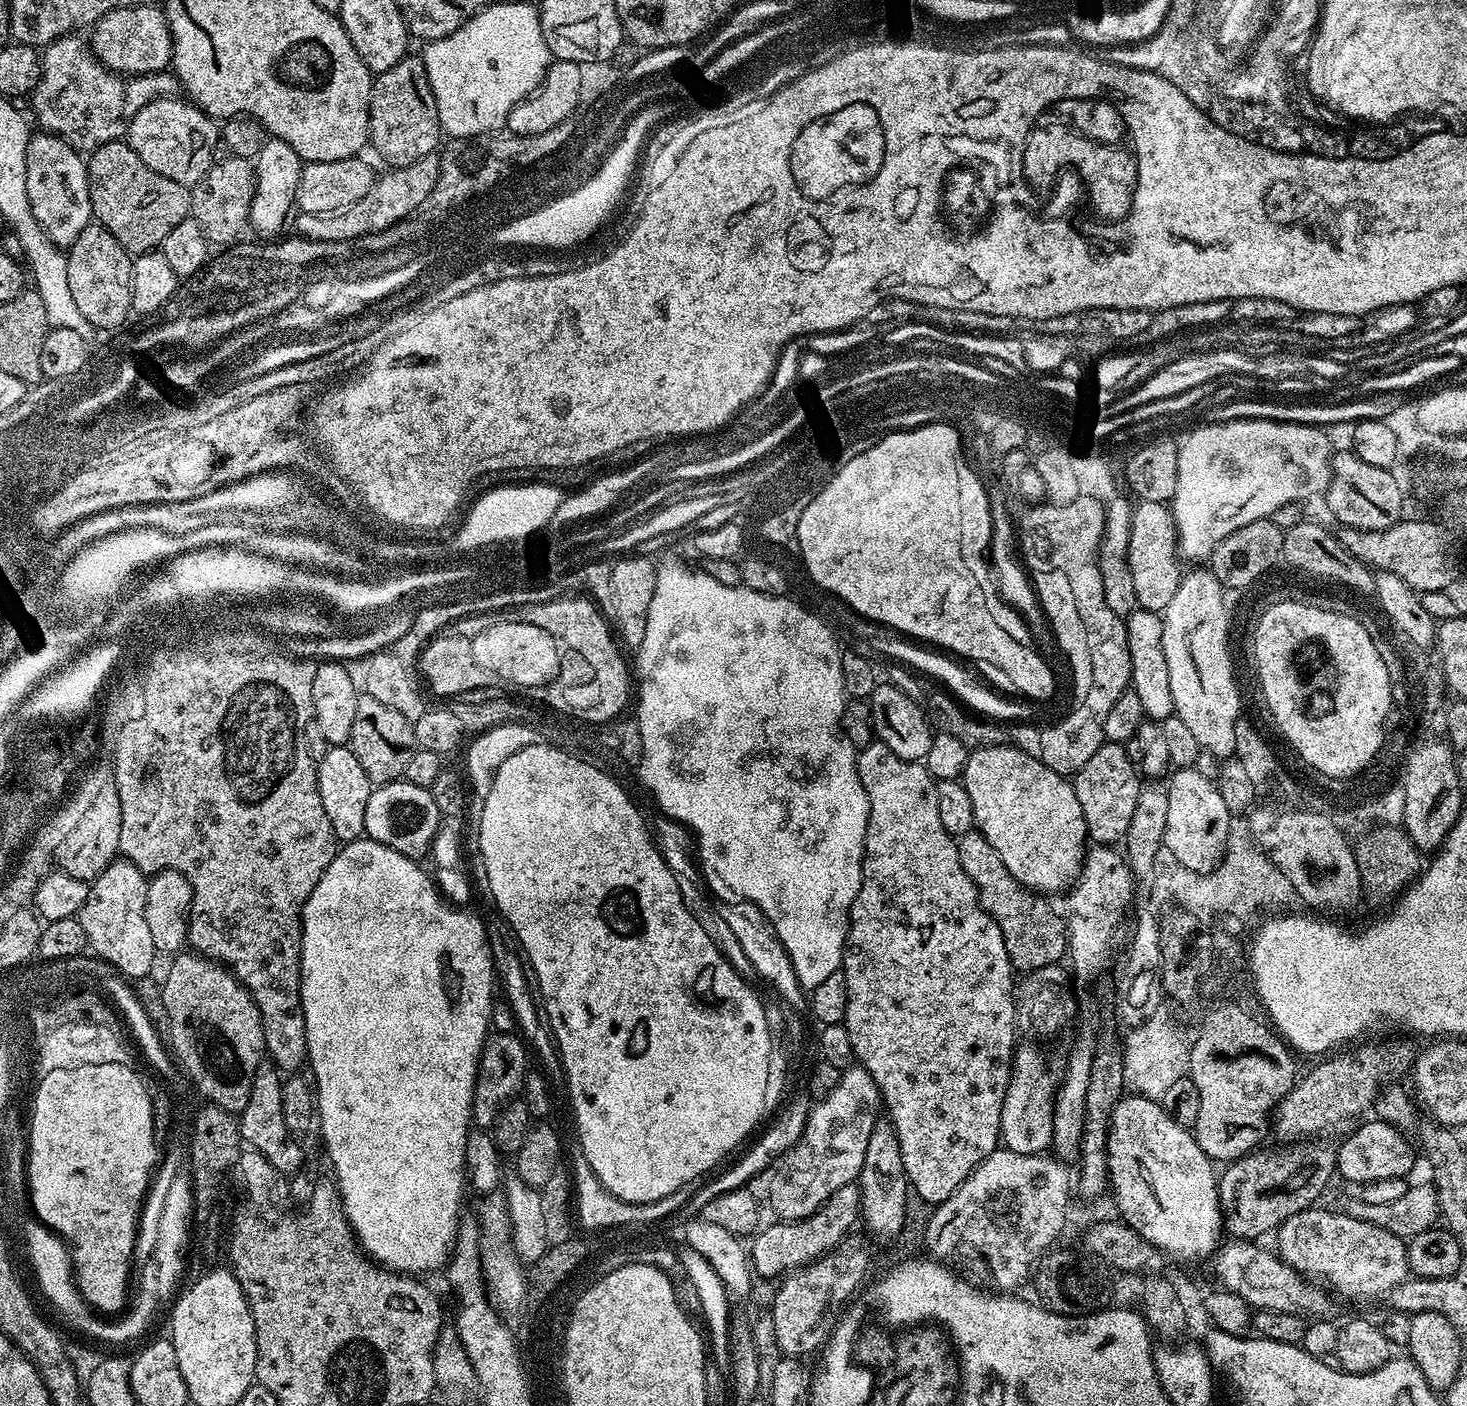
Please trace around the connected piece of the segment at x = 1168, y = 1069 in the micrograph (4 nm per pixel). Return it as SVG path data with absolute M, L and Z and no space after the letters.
M1164 1012L1151 1016L1133 1027L1123 1039L1123 1078L1127 1087L1151 1100L1163 1101L1166 1091L1175 1080L1189 1075L1190 1049Z

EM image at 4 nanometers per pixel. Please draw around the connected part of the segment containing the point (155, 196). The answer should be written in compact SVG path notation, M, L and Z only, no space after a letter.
M123 139L96 148L87 157L86 163L93 217L103 228L110 230L110 234L114 234L114 238L118 238L120 245L129 254L159 249L166 234L170 234L170 230L174 230L174 226L178 226L178 222L189 219L192 211L191 191L185 185L150 170L150 166L146 166L146 162L142 162L142 158L138 158L138 154L134 154L134 150Z

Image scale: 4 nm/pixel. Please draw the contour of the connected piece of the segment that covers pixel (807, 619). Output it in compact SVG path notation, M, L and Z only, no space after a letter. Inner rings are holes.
M680 560L659 561L654 582L654 598L650 598L650 614L646 618L646 638L635 653L640 671L640 705L634 717L641 726L642 760L638 773L652 791L656 804L665 817L679 822L700 839L700 856L707 871L717 875L729 893L756 903L767 916L772 931L796 971L804 990L811 990L830 974L841 971L844 962L844 939L848 936L848 916L860 889L864 869L866 826L870 818L870 802L862 790L856 773L856 757L851 744L842 735L846 693L842 682L841 645L836 645L832 632L812 612L788 600L787 595L767 596L743 586L722 586L710 574L691 568Z

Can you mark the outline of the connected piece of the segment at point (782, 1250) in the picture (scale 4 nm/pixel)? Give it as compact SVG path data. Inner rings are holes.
M853 1182L842 1186L842 1190L834 1190L830 1198L826 1198L823 1206L804 1220L787 1222L772 1222L772 1225L761 1227L751 1237L750 1264L755 1275L783 1277L789 1272L795 1272L812 1263L820 1256L825 1256L829 1250L836 1247L861 1219L860 1186Z

